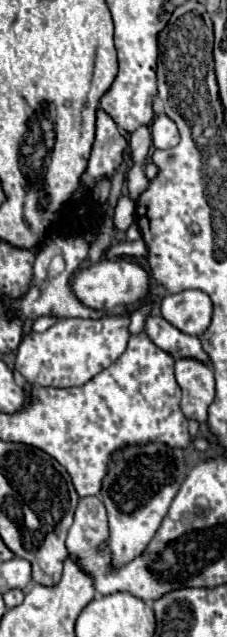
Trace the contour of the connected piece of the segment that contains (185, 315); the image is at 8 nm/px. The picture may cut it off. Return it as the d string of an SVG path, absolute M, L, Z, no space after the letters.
M183 290L163 298L161 314L185 334L199 336L211 324L211 298L201 290Z

